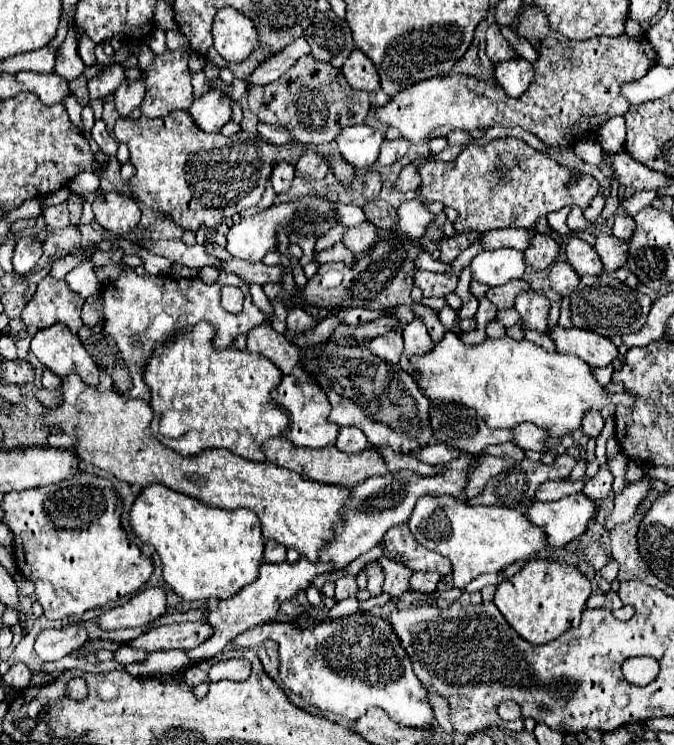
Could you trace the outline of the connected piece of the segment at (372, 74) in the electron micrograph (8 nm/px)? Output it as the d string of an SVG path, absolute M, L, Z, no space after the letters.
M358 48L344 62L342 72L344 72L348 84L354 90L364 90L364 92L370 92L372 94L372 92L376 92L380 88L380 78L378 78L378 72L376 72L374 64Z

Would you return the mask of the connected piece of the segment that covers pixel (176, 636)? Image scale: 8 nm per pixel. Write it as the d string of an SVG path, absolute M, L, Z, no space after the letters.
M182 622L182 624L154 628L154 630L146 632L144 636L130 640L128 644L134 648L140 648L140 650L148 650L148 652L176 650L176 648L188 650L188 648L196 648L198 644L206 642L206 638L210 638L210 634L214 634L210 624Z

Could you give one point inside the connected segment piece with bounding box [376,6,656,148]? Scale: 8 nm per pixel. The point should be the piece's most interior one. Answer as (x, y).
(573, 80)

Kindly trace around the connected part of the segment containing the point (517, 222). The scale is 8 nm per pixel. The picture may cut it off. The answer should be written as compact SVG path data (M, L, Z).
M508 136L508 138L496 138L486 146L480 146L476 142L470 142L466 150L454 160L454 162L442 162L438 158L428 158L428 162L422 162L418 168L422 176L420 194L426 202L442 202L444 206L450 206L460 212L460 216L454 222L456 232L466 230L480 230L488 232L498 226L518 226L518 228L532 228L536 226L538 216L544 216L548 212L560 210L564 206L580 206L586 210L592 202L592 198L598 194L598 182L592 176L580 176L576 186L568 186L572 172L558 162L554 162L550 156L530 148L524 140Z

